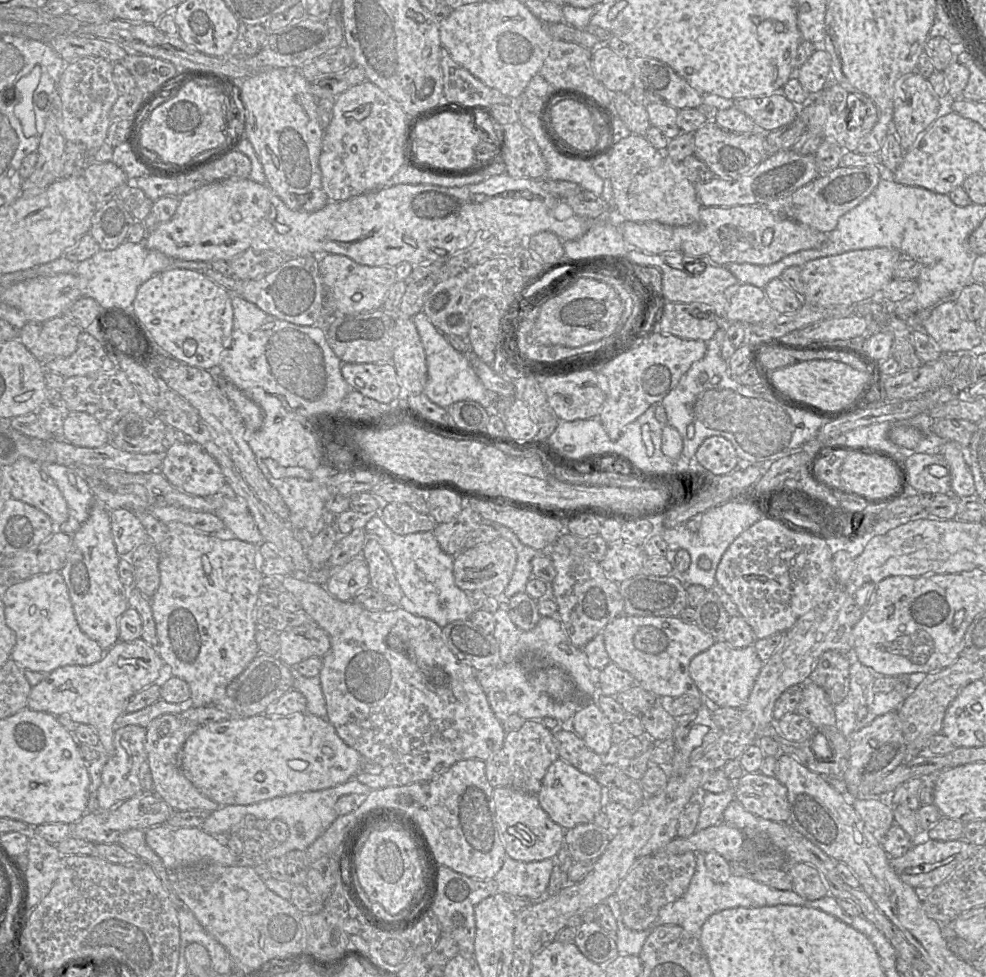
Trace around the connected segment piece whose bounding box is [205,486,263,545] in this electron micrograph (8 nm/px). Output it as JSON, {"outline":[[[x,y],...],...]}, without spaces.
{"outline":[[[228,486],[213,497],[205,498],[214,500],[214,513],[237,539],[254,545],[263,542],[263,537],[246,504]]]}

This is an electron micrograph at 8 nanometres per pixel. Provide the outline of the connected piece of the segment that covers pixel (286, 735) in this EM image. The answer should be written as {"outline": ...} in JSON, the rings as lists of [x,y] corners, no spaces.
{"outline":[[[308,712],[290,715],[258,714],[201,725],[185,742],[180,769],[193,785],[220,806],[249,805],[296,792],[316,791],[342,784],[360,773],[380,774],[382,767],[348,746],[326,719]]]}

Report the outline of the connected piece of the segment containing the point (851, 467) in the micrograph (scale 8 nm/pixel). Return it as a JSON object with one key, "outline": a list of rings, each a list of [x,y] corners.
{"outline":[[[848,452],[840,468],[841,486],[876,498],[892,494],[899,482],[894,464],[886,458]]]}

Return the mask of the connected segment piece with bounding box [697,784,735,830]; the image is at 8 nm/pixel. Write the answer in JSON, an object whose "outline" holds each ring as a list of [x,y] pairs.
{"outline":[[[734,784],[729,790],[722,793],[701,792],[699,795],[701,811],[697,830],[721,823],[725,809],[733,800],[735,800]]]}

